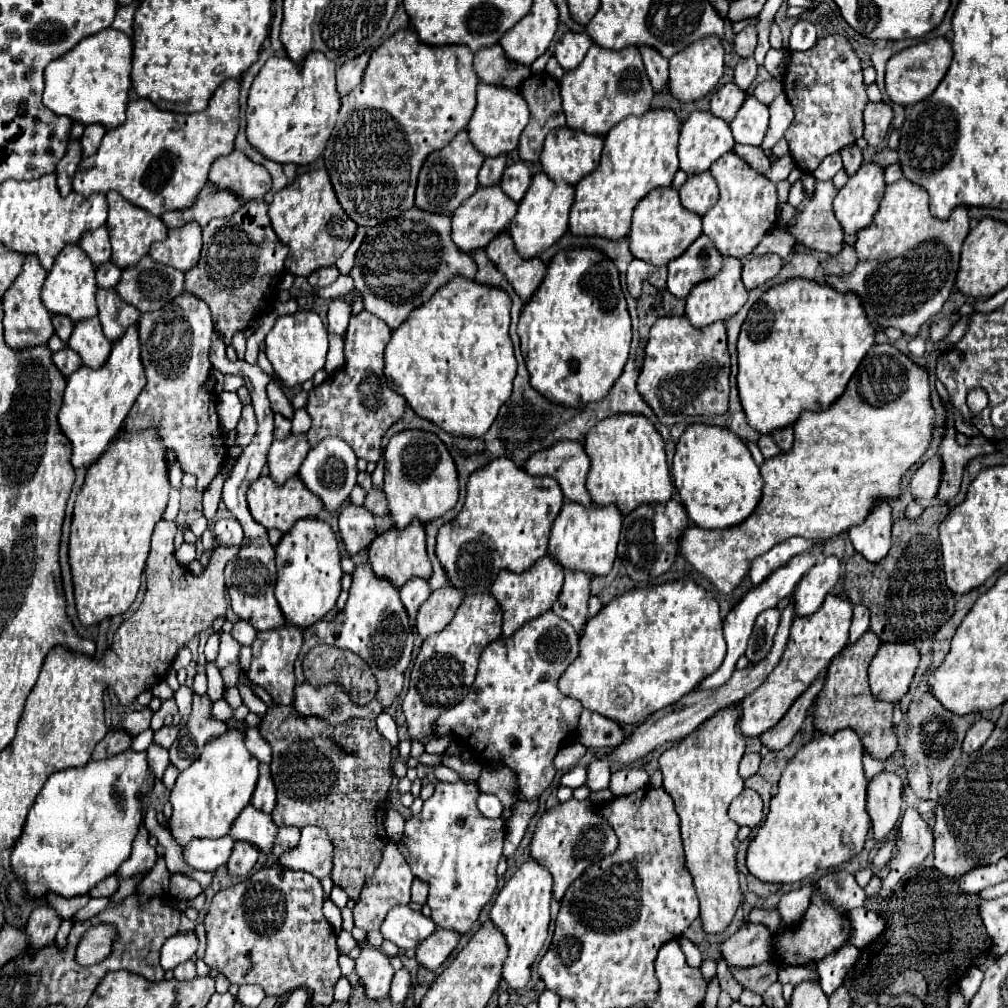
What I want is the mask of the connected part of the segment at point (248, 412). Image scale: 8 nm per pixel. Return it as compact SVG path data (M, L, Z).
M246 405L246 407L242 409L242 417L240 417L240 421L238 421L238 429L236 429L236 431L238 431L238 433L236 433L236 445L238 445L240 449L246 449L246 447L250 445L254 433L256 433L256 419L254 419L254 409L252 409L252 405Z

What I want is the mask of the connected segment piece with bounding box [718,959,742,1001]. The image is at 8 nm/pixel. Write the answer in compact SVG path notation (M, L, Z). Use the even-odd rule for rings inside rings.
M718 961L718 979L720 979L720 987L722 991L726 991L734 1001L738 1001L738 995L742 993L742 985L738 985L738 981L732 977L726 961Z

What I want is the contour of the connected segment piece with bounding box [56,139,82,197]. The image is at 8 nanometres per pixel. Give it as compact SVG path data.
M72 139L68 143L68 151L66 155L62 157L62 161L58 163L56 167L56 175L58 175L58 189L60 189L60 195L66 197L70 191L72 191L72 177L78 169L78 163L82 159L82 145L80 145L80 139Z

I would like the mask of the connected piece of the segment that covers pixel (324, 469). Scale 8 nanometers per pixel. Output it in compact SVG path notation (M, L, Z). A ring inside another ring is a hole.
M326 437L308 451L298 475L304 481L304 485L308 485L310 491L324 501L324 507L328 511L336 511L348 499L352 487L356 485L358 469L356 469L354 451L350 449L350 445L346 445L338 437Z

